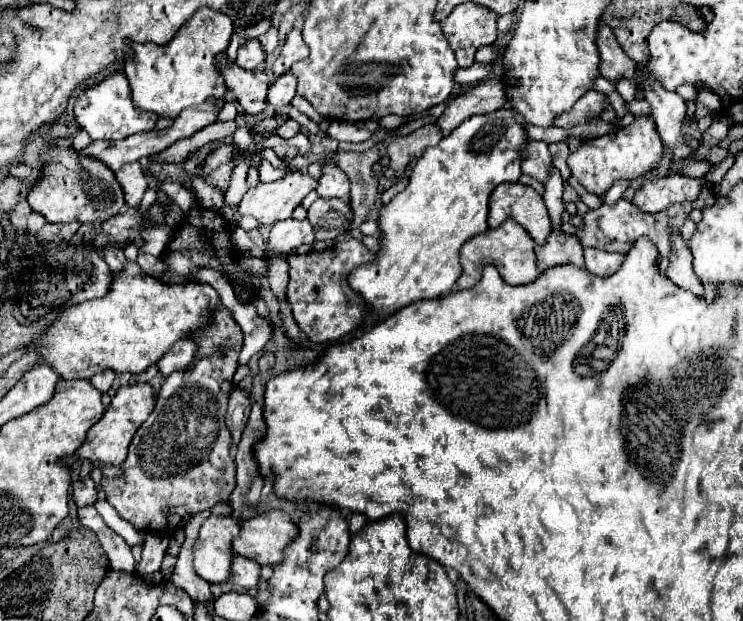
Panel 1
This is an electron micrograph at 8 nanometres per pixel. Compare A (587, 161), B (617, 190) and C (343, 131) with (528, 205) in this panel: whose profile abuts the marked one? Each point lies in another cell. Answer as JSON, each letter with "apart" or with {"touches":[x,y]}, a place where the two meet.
{"A":"apart","B":"apart","C":"apart"}

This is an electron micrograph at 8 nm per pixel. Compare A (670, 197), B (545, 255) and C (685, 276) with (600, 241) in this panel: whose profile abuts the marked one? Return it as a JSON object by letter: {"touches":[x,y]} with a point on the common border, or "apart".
{"A":{"touches":[647,212]},"B":{"touches":[579,241]},"C":{"touches":[670,246]}}

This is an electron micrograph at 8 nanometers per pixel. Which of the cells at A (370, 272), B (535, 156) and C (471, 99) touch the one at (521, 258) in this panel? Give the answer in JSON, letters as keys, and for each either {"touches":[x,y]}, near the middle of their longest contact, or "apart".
{"A":{"touches":[459,250]},"B":"apart","C":"apart"}

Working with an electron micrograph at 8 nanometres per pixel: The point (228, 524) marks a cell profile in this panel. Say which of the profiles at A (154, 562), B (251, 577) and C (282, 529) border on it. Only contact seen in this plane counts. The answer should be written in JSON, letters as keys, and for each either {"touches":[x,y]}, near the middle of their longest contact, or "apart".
{"A":"apart","B":{"touches":[230,565]},"C":{"touches":[234,537]}}

